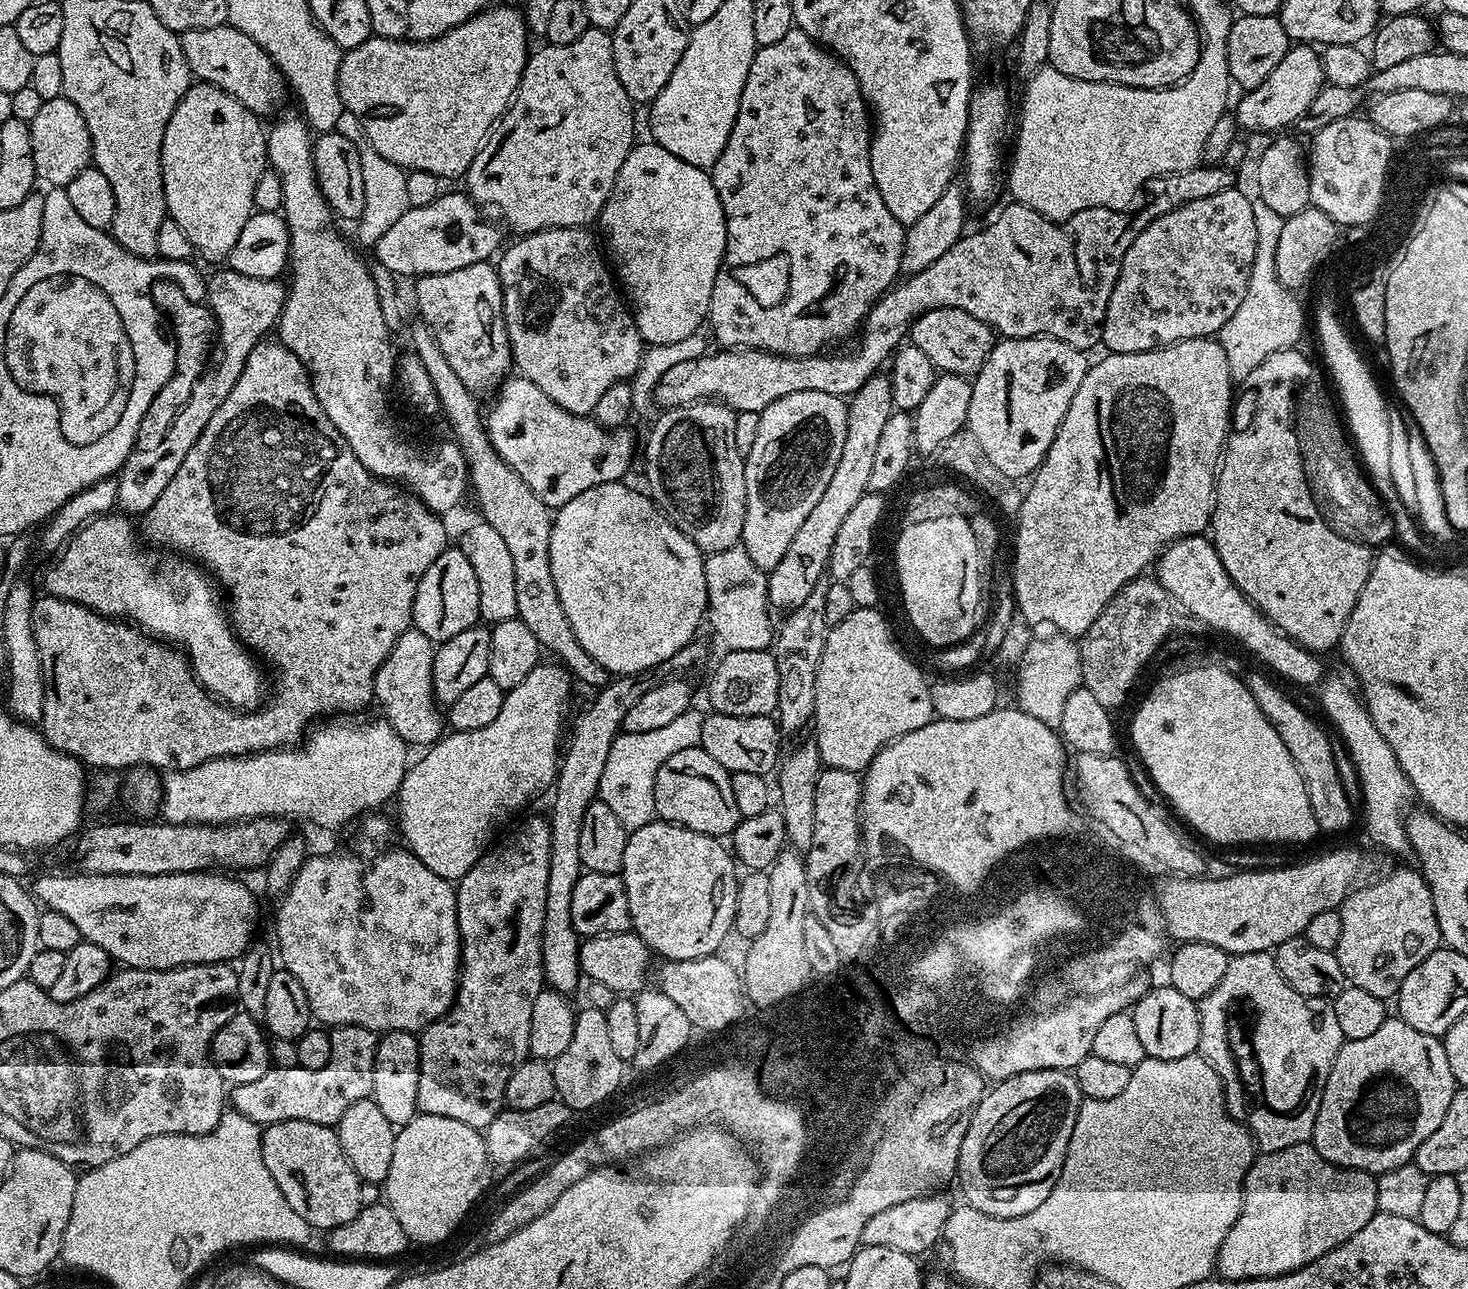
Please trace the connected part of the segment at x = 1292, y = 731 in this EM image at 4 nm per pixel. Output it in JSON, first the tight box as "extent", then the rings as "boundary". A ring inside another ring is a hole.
{"extent":[1243,671,1352,833],"boundary":[[[1263,671],[1260,672],[1243,673],[1244,685],[1250,694],[1254,694],[1262,714],[1266,714],[1274,730],[1278,730],[1278,738],[1286,742],[1286,750],[1290,750],[1304,779],[1317,829],[1321,833],[1346,831],[1352,824],[1352,804],[1348,801],[1348,792],[1344,789],[1344,780],[1340,777],[1340,768],[1336,765],[1336,756],[1332,753],[1332,744],[1327,734],[1282,689],[1275,688]]]}

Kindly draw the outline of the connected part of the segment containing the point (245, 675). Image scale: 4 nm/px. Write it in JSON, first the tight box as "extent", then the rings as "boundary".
{"extent":[43,514,266,710],"boundary":[[[109,514],[90,521],[55,557],[56,564],[50,565],[44,576],[43,591],[50,597],[57,596],[63,600],[78,602],[104,616],[127,618],[139,631],[183,650],[190,661],[191,671],[196,673],[196,679],[217,700],[237,710],[255,709],[266,696],[264,676],[260,673],[261,665],[257,657],[240,643],[240,637],[232,631],[230,616],[222,603],[217,585],[199,567],[183,559],[174,561],[172,568],[156,568],[155,558],[136,545],[136,532],[131,523],[133,521],[124,514]]]}

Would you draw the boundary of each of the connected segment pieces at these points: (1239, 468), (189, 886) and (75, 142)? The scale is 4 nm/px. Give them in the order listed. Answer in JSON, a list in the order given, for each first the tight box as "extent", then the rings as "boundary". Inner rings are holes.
[{"extent":[1210,347,1374,654],"boundary":[[[1299,347],[1287,348],[1278,354],[1270,354],[1262,366],[1257,366],[1255,370],[1250,370],[1250,374],[1242,381],[1242,388],[1245,392],[1239,393],[1232,410],[1232,423],[1228,433],[1228,439],[1224,446],[1222,459],[1218,465],[1218,475],[1216,478],[1216,501],[1212,507],[1212,523],[1210,525],[1210,539],[1212,545],[1218,550],[1218,558],[1222,558],[1222,566],[1226,566],[1226,574],[1242,590],[1246,599],[1255,604],[1285,636],[1295,640],[1302,648],[1307,648],[1310,652],[1324,654],[1327,648],[1335,649],[1340,643],[1340,638],[1344,634],[1344,627],[1366,586],[1366,582],[1372,573],[1374,563],[1374,552],[1367,548],[1368,544],[1359,540],[1336,540],[1320,520],[1316,520],[1316,508],[1308,504],[1308,492],[1304,492],[1304,476],[1300,476],[1300,460],[1296,460],[1296,440],[1292,438],[1292,428],[1288,428],[1288,416],[1292,416],[1292,388],[1308,376],[1309,367],[1313,363],[1309,357],[1304,357],[1300,353]]]},{"extent":[30,871,260,972],"boundary":[[[77,871],[76,876],[40,876],[30,884],[30,891],[47,911],[70,918],[70,922],[78,926],[81,938],[94,946],[102,946],[113,961],[130,968],[161,972],[187,964],[236,962],[253,946],[252,935],[256,932],[256,919],[260,916],[256,896],[242,881],[232,876],[219,876],[216,872],[219,871],[107,876]]]},{"extent":[29,96,92,188],"boundary":[[[67,96],[50,98],[44,102],[42,110],[29,123],[30,142],[34,150],[34,166],[37,177],[45,180],[45,185],[53,188],[63,188],[82,170],[86,170],[92,164],[92,139],[90,130],[86,126],[86,118],[82,118],[82,110],[74,106]]]}]

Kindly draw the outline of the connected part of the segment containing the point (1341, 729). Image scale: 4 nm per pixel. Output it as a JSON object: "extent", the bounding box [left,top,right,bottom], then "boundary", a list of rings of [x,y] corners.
{"extent":[1318,675,1414,852],"boundary":[[[1325,675],[1318,685],[1320,708],[1324,716],[1336,727],[1338,735],[1344,739],[1356,768],[1360,771],[1360,788],[1364,791],[1364,824],[1368,827],[1368,836],[1380,848],[1388,852],[1405,851],[1408,848],[1408,835],[1404,833],[1408,803],[1414,800],[1412,784],[1398,766],[1394,750],[1386,743],[1386,738],[1378,734],[1378,728],[1370,718],[1364,701],[1348,689],[1348,684],[1340,676]]]}

